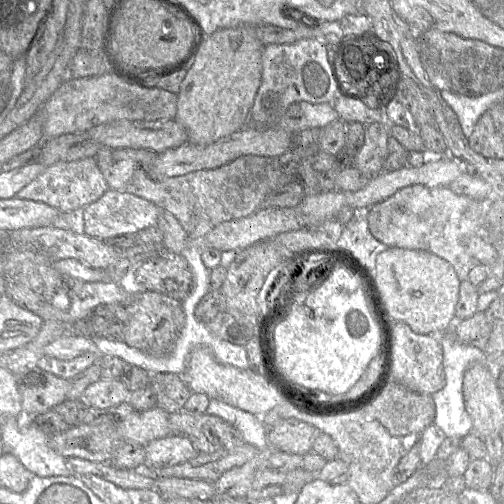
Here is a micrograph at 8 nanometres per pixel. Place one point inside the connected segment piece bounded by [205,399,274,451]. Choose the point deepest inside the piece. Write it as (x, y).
(250, 427)

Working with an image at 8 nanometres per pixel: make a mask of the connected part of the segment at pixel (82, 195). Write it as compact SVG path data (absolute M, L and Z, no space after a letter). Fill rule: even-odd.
M95 157L70 162L58 162L46 167L32 182L22 188L17 198L42 202L63 213L78 213L98 200L106 191L108 184Z

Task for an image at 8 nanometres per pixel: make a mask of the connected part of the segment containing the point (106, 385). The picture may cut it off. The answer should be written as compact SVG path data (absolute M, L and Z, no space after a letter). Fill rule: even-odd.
M100 379L86 388L82 399L89 406L99 409L109 409L120 403L127 402L130 393L120 379Z

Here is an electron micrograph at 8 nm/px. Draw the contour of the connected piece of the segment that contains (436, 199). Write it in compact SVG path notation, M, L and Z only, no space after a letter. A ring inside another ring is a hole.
M413 185L403 188L388 199L373 205L366 210L369 230L380 242L389 247L423 250L448 261L454 268L460 281L468 280L471 268L478 260L472 257L465 248L465 238L483 234L482 228L486 225L486 203L464 195L457 195L447 186L428 187Z

